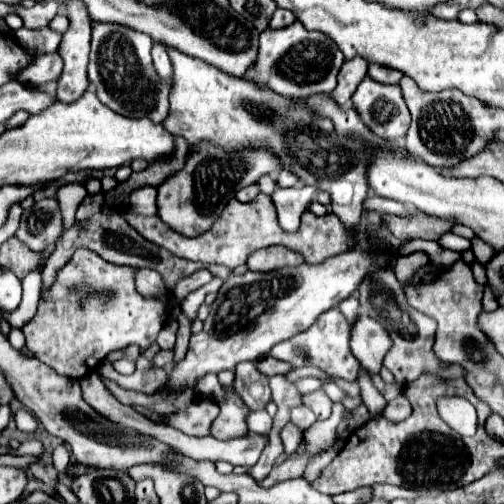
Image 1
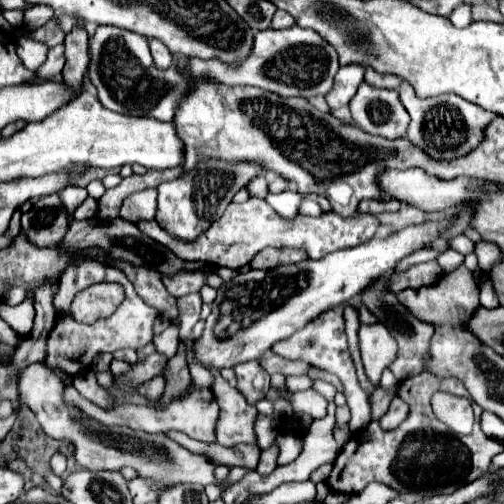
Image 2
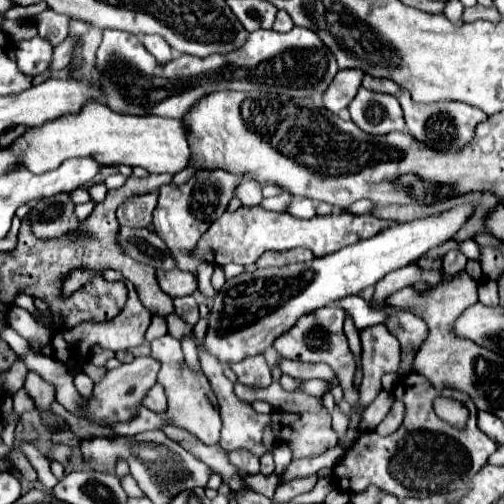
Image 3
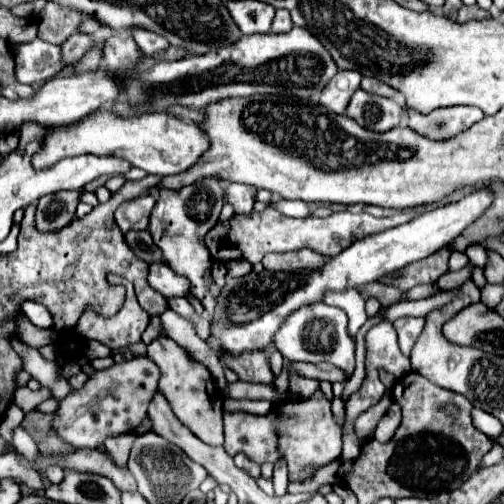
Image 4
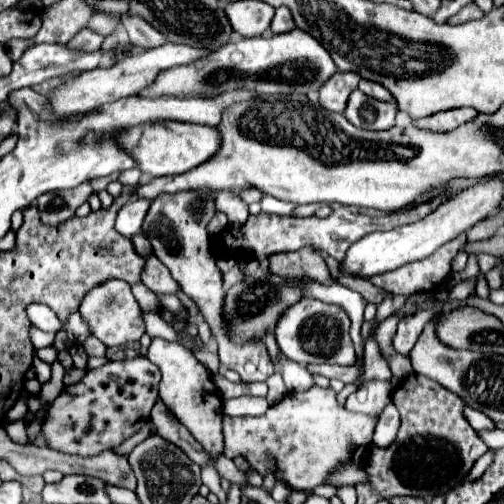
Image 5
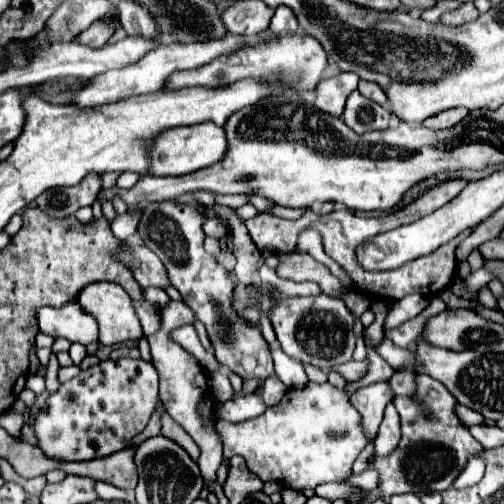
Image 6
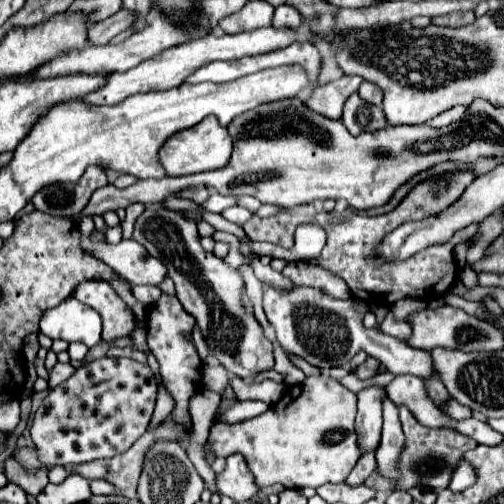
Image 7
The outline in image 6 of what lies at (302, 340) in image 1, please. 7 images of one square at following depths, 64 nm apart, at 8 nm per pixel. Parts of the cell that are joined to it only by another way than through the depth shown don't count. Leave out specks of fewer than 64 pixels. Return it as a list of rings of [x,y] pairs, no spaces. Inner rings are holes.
[[[296,296],[296,298],[284,298],[276,302],[276,308],[272,310],[272,326],[276,332],[276,338],[282,346],[282,350],[302,362],[312,364],[322,370],[328,370],[336,364],[344,364],[352,360],[356,338],[352,334],[352,314],[348,312],[346,304],[338,298],[330,296]]]

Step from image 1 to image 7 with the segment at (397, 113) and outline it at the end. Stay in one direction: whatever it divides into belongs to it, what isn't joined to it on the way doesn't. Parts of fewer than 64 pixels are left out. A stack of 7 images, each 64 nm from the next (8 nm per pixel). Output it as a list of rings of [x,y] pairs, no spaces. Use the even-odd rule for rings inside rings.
[[[352,94],[344,104],[342,122],[348,128],[348,132],[358,136],[362,132],[382,130],[386,126],[386,116],[382,108],[364,102],[358,94]]]

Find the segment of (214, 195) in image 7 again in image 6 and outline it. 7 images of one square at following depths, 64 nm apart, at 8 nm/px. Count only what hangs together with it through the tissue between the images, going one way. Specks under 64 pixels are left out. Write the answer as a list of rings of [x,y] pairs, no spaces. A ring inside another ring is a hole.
[[[224,194],[224,196],[216,196],[216,200],[218,200],[220,204],[234,206],[234,208],[248,204],[250,198],[252,198],[252,194]]]

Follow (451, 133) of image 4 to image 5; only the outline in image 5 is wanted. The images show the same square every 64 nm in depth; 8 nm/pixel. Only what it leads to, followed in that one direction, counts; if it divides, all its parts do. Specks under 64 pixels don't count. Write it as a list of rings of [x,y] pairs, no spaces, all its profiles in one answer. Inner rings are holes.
[[[452,108],[452,110],[444,110],[438,114],[432,114],[428,118],[420,118],[418,126],[422,130],[432,130],[432,132],[452,132],[454,128],[470,122],[470,108]]]

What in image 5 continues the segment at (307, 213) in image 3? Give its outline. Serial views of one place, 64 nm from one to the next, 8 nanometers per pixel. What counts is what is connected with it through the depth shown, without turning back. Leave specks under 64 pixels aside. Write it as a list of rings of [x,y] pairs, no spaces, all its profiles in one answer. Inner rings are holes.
[[[264,196],[260,202],[264,212],[272,212],[272,214],[284,214],[284,216],[294,216],[294,210],[298,208],[298,204],[290,204],[290,202],[282,202],[278,198],[272,196]]]

